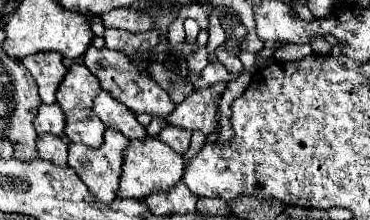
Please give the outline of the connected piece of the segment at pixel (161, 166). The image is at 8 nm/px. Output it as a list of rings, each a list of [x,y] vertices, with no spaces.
[[[147,137],[145,141],[133,139],[123,149],[123,173],[119,179],[117,197],[125,199],[145,199],[149,193],[171,189],[183,179],[183,157],[161,143],[157,137]]]

